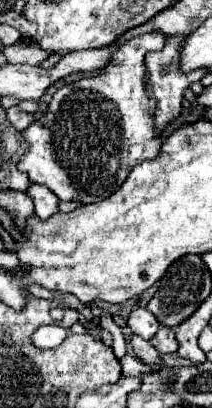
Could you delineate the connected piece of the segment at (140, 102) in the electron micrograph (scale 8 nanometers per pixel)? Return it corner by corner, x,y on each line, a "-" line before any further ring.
158,31
132,37
96,75
68,83
54,93
46,113
22,131
26,153
16,167
28,173
30,183
48,187
60,201
96,203
110,197
134,165
158,155
162,139
152,129
154,103
144,89
144,55
160,51
164,41
166,35

